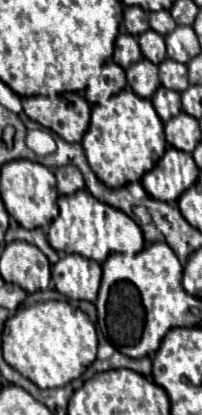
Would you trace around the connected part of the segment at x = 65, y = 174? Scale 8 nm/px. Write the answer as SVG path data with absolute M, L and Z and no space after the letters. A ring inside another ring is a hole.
M62 166L54 170L58 180L58 192L60 194L74 194L78 190L84 190L84 178L76 166Z

